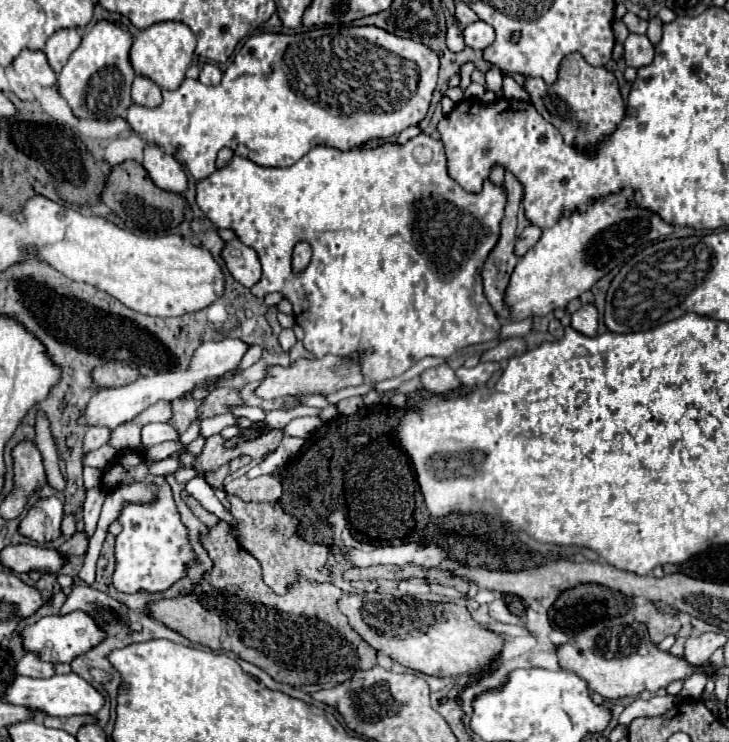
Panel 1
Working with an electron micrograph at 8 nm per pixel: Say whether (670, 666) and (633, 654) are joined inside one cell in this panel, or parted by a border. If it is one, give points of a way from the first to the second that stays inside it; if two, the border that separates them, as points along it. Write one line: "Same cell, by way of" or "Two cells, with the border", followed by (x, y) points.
Same cell, by way of (644, 660)

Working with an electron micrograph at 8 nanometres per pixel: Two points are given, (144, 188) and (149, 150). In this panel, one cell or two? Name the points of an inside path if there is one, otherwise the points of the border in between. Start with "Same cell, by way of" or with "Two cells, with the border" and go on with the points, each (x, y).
Two cells, with the border (141, 163), (147, 174), (151, 177), (151, 180), (161, 190), (183, 195)

